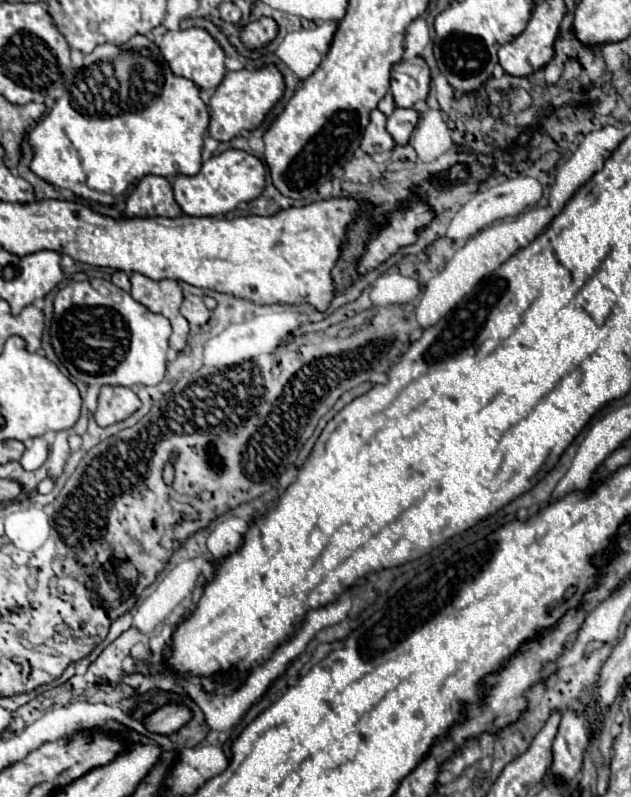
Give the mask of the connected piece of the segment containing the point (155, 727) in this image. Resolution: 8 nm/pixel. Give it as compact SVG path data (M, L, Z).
M165 704L165 706L157 708L155 712L147 714L143 718L143 726L151 734L171 736L181 726L185 726L191 720L191 716L193 716L193 712L185 704Z

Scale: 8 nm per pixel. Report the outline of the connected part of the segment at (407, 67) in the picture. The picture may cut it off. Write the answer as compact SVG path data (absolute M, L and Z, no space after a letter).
M423 58L401 60L391 70L391 94L395 96L395 106L411 108L415 102L425 100L429 94L431 70Z

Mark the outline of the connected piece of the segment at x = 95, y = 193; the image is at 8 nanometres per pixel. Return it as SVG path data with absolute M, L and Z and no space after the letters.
M137 34L121 46L103 44L91 54L73 54L63 96L29 134L29 142L35 150L31 170L55 188L67 188L81 198L101 204L117 204L123 202L147 174L165 178L173 174L197 174L207 126L209 112L199 96L199 86L193 80L175 76L161 58L157 44Z

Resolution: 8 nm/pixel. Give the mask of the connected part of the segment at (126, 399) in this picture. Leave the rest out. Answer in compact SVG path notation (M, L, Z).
M103 386L99 394L99 408L95 412L95 420L99 426L111 426L119 420L129 418L137 408L141 408L141 400L131 388Z

